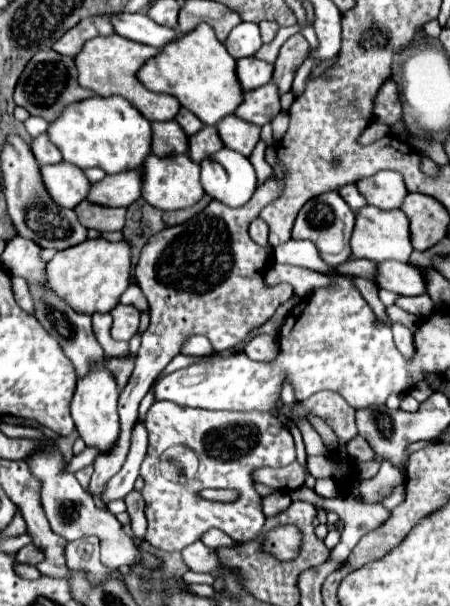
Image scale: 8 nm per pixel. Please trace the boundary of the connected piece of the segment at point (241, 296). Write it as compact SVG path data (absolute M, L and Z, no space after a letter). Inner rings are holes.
M270 175L264 183L256 185L256 191L246 205L232 209L220 201L210 201L202 213L186 223L154 233L142 247L134 275L150 305L150 325L142 333L132 379L118 399L122 425L120 447L116 447L116 455L98 455L94 461L94 475L88 485L88 493L94 499L102 499L108 479L124 465L130 447L130 427L138 419L138 405L160 371L178 355L184 339L200 333L210 339L218 353L234 349L254 329L262 327L276 313L278 305L292 297L292 285L266 283L264 273L270 265L270 253L248 235L250 221L254 221L266 205L274 203L282 191L284 181Z

